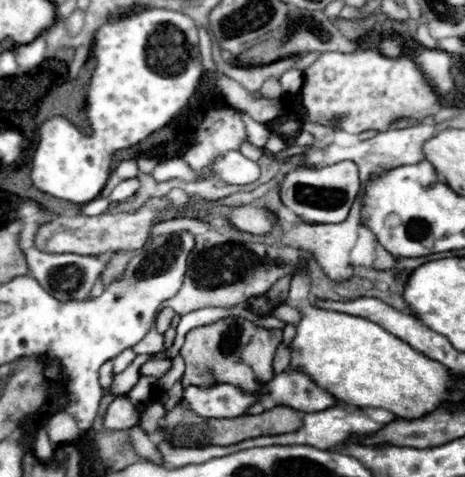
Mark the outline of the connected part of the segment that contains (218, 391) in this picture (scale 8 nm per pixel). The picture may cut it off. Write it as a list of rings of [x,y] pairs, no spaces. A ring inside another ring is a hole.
[[[230,384],[210,388],[190,386],[184,390],[178,406],[184,406],[204,418],[236,418],[242,416],[256,400],[256,394],[244,394]]]

